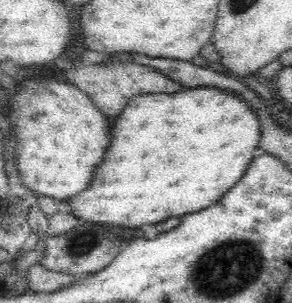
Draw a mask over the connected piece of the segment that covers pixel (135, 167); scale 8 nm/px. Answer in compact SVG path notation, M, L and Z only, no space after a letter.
M202 86L202 88L188 88L186 92L174 92L174 94L142 94L130 98L122 114L114 120L112 124L112 144L106 150L104 162L98 166L98 172L94 174L94 180L90 188L82 194L76 194L68 200L63 208L72 212L72 215L80 220L88 221L94 224L103 224L106 226L128 226L128 228L140 228L142 224L158 224L160 220L166 220L170 216L182 216L188 212L198 212L202 208L208 208L214 204L218 198L222 198L246 172L254 158L254 148L258 148L260 142L260 121L254 108L251 108L240 96L234 96L234 93L228 94L218 88Z

